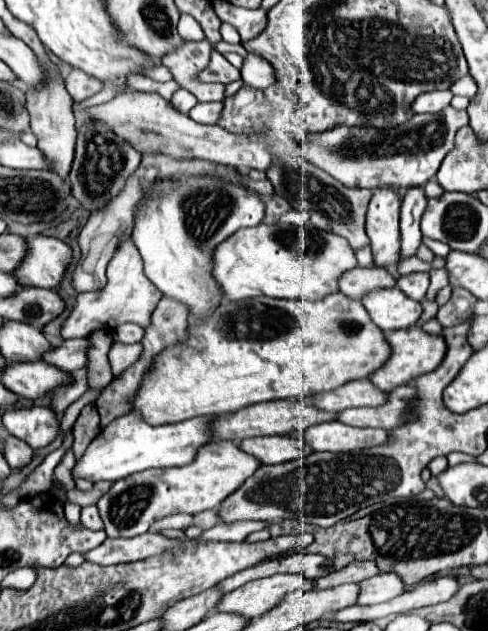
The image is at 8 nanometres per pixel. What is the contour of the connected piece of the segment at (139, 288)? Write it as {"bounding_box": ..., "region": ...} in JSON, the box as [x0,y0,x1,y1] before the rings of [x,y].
{"bounding_box":[61,240,161,338],"region":[[[123,240],[119,248],[115,250],[109,266],[107,266],[107,286],[99,290],[95,296],[77,296],[77,302],[67,316],[67,320],[61,326],[61,336],[67,338],[87,338],[91,332],[99,328],[113,330],[117,324],[123,322],[135,322],[139,326],[149,324],[149,316],[155,310],[157,302],[161,300],[161,290],[149,282],[149,278],[143,272],[143,262],[141,254],[137,254],[137,248],[133,246],[131,240]]]}

